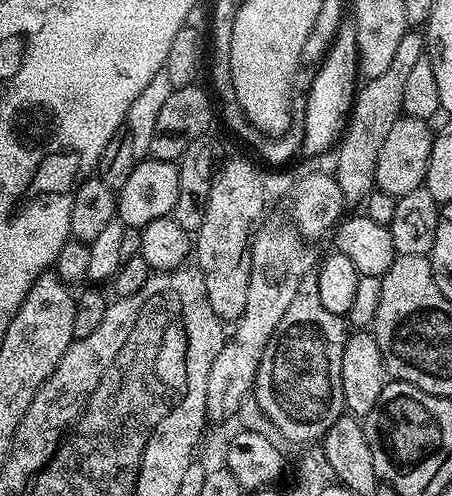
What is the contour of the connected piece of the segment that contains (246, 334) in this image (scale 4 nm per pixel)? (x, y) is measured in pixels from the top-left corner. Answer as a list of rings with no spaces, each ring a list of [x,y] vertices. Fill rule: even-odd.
[[[292,229],[264,230],[253,239],[251,280],[247,284],[247,308],[243,308],[240,318],[232,327],[225,347],[215,356],[211,372],[207,372],[205,417],[210,423],[232,419],[250,397],[257,381],[261,357],[267,353],[272,343],[275,328],[279,328],[283,312],[287,312],[291,300],[295,300],[299,284],[310,277],[315,266],[312,252],[303,246],[305,244],[298,233]]]

